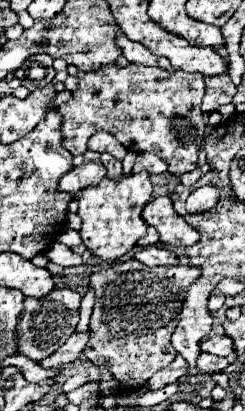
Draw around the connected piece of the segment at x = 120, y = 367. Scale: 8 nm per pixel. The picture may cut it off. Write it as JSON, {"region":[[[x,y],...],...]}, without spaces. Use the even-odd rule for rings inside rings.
{"region":[[[138,260],[116,262],[90,276],[96,302],[90,320],[90,340],[82,354],[94,366],[108,366],[110,374],[120,382],[116,394],[132,394],[134,388],[142,388],[154,372],[176,358],[178,352],[172,348],[170,336],[180,320],[186,290],[198,278],[200,268],[194,266],[148,268]]]}

